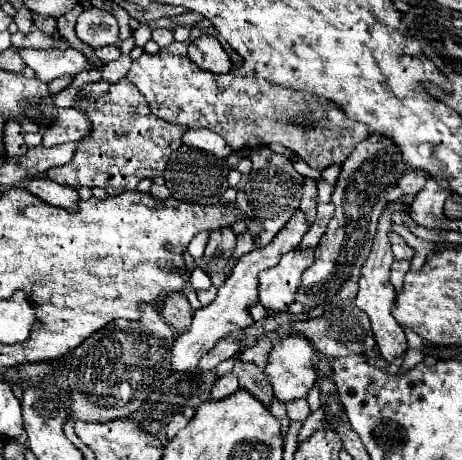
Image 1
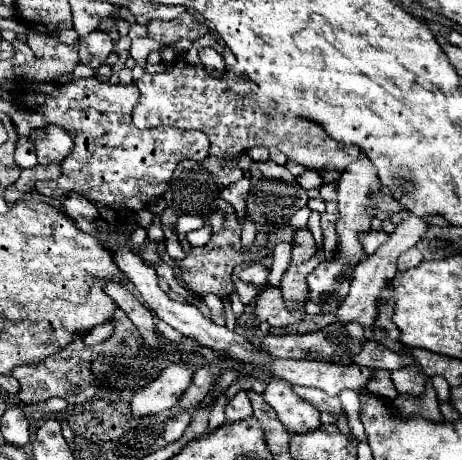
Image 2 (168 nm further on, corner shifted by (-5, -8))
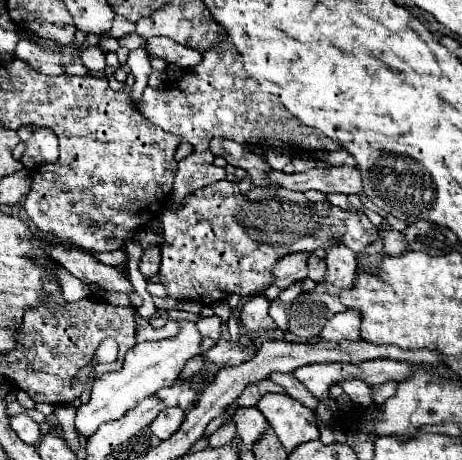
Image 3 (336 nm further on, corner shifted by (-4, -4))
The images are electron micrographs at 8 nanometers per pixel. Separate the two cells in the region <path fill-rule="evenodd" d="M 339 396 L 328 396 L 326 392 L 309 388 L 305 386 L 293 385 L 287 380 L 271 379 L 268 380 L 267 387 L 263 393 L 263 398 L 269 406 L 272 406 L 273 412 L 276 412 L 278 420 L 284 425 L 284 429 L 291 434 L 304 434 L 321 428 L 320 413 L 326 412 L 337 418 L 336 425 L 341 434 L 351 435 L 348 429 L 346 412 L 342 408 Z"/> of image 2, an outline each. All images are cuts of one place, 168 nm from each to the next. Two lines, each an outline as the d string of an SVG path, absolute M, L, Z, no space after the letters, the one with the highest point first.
M268 380L263 398L272 406L289 434L304 434L321 428L320 411L310 403L303 402L293 391L293 384L287 380Z
M293 385L293 391L299 396L303 402L310 403L315 406L320 413L326 412L337 418L336 425L340 429L341 434L351 435L348 429L346 412L342 408L339 396L328 396L326 392L317 390L317 388L309 388L305 386Z

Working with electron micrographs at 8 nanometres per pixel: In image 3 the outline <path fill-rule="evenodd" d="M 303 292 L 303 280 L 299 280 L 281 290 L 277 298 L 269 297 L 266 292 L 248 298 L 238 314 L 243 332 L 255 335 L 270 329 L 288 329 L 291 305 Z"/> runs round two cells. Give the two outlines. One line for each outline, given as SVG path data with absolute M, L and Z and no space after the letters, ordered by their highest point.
M299 280L293 283L292 286L281 290L277 298L272 298L269 316L277 324L277 329L288 329L289 320L291 319L291 305L303 292L303 280Z
M266 292L248 298L242 305L238 320L243 327L243 332L250 335L264 333L270 329L277 329L277 324L269 316L272 298Z

